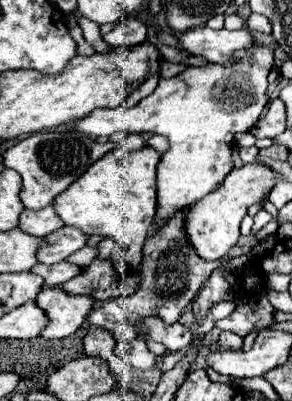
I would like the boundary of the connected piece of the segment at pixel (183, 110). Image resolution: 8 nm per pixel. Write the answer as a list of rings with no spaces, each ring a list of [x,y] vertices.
[[[265,46],[237,52],[241,58],[225,92],[225,70],[217,64],[187,68],[173,78],[161,78],[155,92],[143,98],[137,106],[125,108],[99,108],[89,116],[75,120],[73,128],[93,138],[111,136],[115,132],[141,134],[153,132],[169,138],[171,148],[163,154],[157,168],[157,220],[155,228],[163,224],[181,208],[193,206],[209,194],[231,172],[231,142],[235,134],[249,132],[259,120],[267,104],[267,74],[273,66],[273,50]]]

